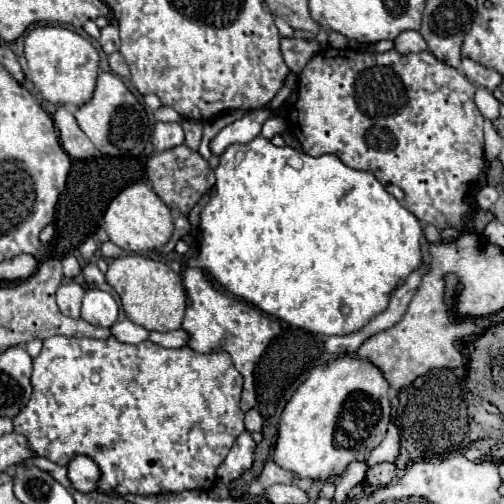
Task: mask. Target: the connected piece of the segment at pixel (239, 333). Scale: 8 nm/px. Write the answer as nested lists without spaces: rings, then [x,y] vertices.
[[[187,268],[183,272],[183,286],[189,296],[187,314],[183,320],[183,328],[189,332],[189,348],[201,354],[211,352],[227,352],[243,376],[243,392],[241,392],[241,410],[247,412],[255,406],[255,380],[253,368],[269,346],[269,342],[279,334],[281,326],[277,318],[249,306],[239,298],[231,298],[231,294],[221,292],[213,286],[213,282],[205,276],[201,268]]]

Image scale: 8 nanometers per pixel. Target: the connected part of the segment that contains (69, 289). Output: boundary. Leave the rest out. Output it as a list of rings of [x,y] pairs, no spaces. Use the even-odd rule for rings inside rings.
[[[75,280],[63,282],[59,286],[59,290],[57,290],[57,306],[59,306],[59,310],[69,318],[79,318],[83,294],[85,294],[85,290]]]

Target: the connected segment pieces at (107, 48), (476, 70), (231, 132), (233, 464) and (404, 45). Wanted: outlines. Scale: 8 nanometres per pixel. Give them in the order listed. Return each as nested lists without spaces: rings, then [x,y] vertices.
[[[107,24],[103,30],[101,30],[101,38],[99,38],[99,44],[103,48],[105,54],[113,54],[119,50],[119,30],[111,24]]]
[[[463,58],[463,60],[461,60],[461,72],[463,72],[471,82],[475,82],[477,86],[481,86],[481,88],[485,88],[485,90],[489,90],[489,92],[493,92],[493,90],[503,82],[501,76],[499,76],[495,70],[483,68],[481,64],[477,64],[477,62],[469,60],[469,58]]]
[[[255,108],[249,110],[247,114],[243,114],[239,120],[231,122],[229,126],[225,126],[213,140],[211,140],[211,152],[213,154],[221,154],[227,146],[231,144],[247,144],[253,138],[257,138],[261,134],[261,126],[263,122],[271,116],[271,112],[267,108]]]
[[[243,432],[231,452],[227,454],[227,458],[223,460],[223,464],[217,468],[217,479],[223,484],[229,484],[233,480],[237,480],[245,470],[251,468],[253,464],[253,450],[255,450],[255,440],[251,438],[251,432]]]
[[[407,30],[407,32],[401,32],[397,38],[395,38],[395,50],[401,52],[401,54],[409,54],[409,52],[423,52],[427,48],[425,40],[421,38],[419,32],[415,30]]]

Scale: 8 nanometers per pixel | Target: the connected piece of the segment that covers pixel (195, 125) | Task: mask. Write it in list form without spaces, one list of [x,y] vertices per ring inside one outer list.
[[[183,120],[181,122],[183,130],[185,130],[185,144],[193,150],[199,148],[199,142],[201,142],[201,134],[203,134],[203,124],[197,122],[197,120]]]

